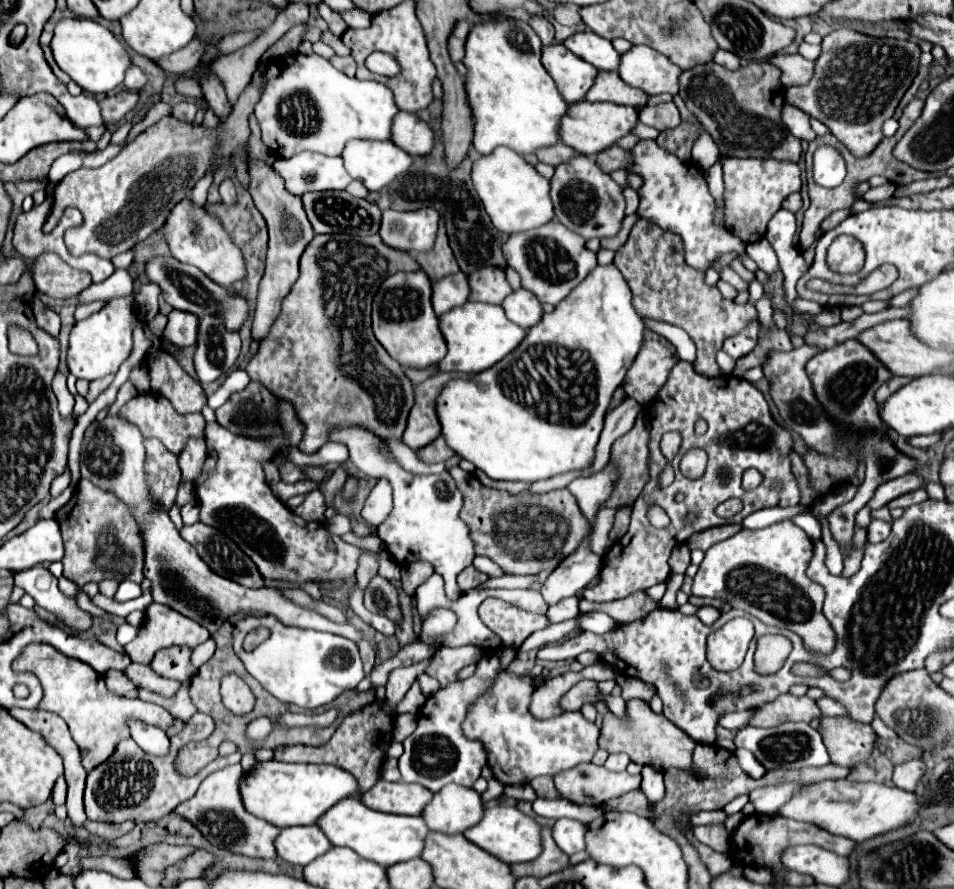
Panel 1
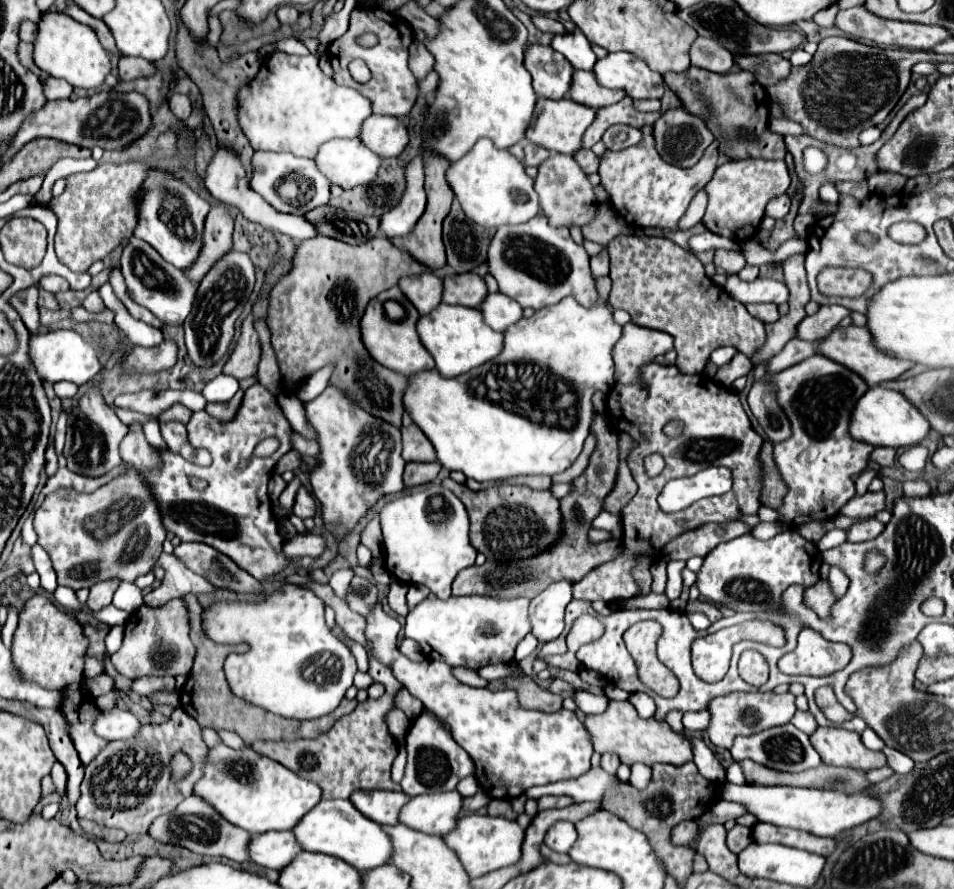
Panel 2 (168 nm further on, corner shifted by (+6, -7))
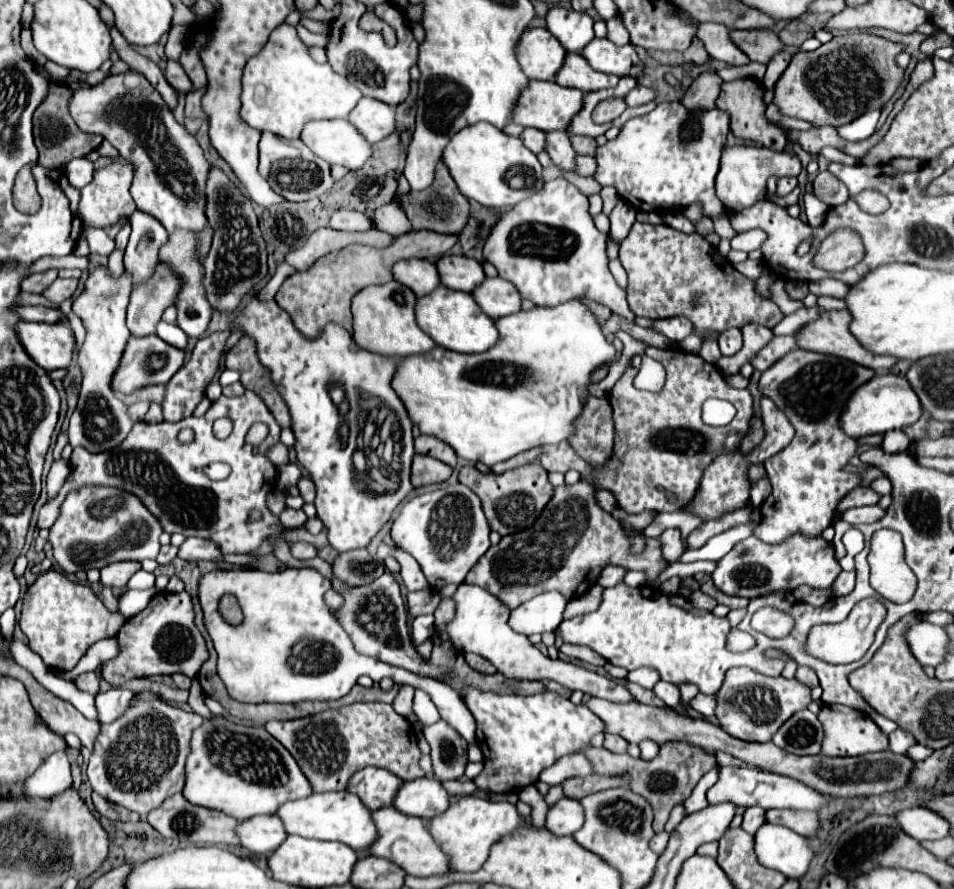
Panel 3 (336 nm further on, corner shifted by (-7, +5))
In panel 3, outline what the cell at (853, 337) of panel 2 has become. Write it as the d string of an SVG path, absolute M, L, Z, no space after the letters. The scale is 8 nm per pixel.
M843 309L843 311L821 311L815 321L803 325L795 333L797 347L805 349L805 351L815 351L815 353L825 353L825 355L835 355L835 357L841 357L841 359L849 359L849 361L859 363L863 367L869 367L877 373L885 373L885 369L891 369L897 363L897 359L887 357L887 355L873 355L873 353L865 351L861 347L861 343L857 343L857 339L853 339L853 335L849 333L849 319L851 319L851 315L849 315L847 309Z

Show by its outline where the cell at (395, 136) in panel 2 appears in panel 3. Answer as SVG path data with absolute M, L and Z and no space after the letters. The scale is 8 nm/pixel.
M363 97L349 113L349 123L369 141L381 141L395 129L395 109L375 99Z

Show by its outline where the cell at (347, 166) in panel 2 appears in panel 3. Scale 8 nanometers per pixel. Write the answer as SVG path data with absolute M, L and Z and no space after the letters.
M347 119L309 121L299 139L327 163L347 169L363 167L371 153L371 143Z

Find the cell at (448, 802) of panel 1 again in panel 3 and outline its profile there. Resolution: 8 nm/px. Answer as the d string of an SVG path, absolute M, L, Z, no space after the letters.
M421 777L403 781L393 799L393 807L397 807L397 811L401 811L403 815L427 819L439 815L441 811L445 811L445 807L449 807L449 793L437 779Z

